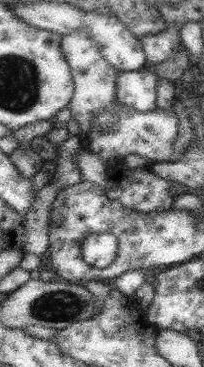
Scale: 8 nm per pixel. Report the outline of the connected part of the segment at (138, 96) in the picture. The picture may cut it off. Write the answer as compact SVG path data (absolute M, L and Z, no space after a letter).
M148 69L126 71L116 75L116 103L128 105L136 111L156 111L156 87L158 77Z

